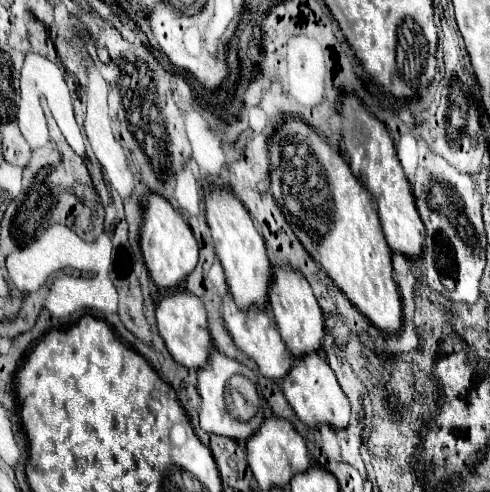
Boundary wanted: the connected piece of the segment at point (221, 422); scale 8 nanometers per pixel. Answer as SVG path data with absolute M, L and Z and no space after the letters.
M214 350L210 354L210 360L206 364L206 368L202 368L198 372L198 394L202 398L202 404L200 404L200 428L204 428L206 432L210 434L220 434L220 436L226 436L226 438L232 438L236 442L246 442L252 434L258 432L260 424L264 418L254 418L250 422L240 422L240 420L234 420L230 418L230 414L226 412L224 408L224 386L228 382L230 376L234 374L244 374L244 376L254 376L254 372L250 368L246 368L244 364L232 360L232 358L226 358L224 354L220 354L218 350Z

